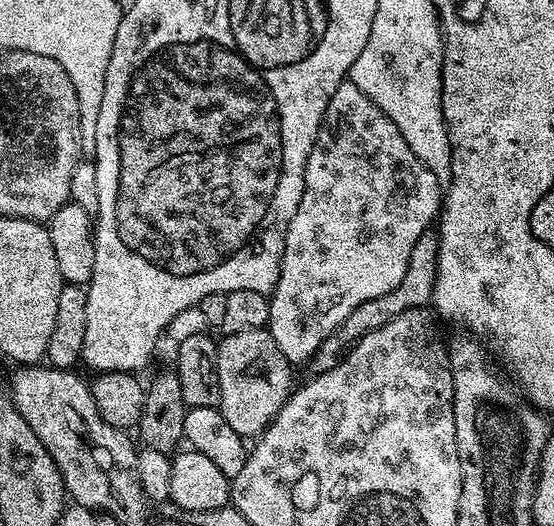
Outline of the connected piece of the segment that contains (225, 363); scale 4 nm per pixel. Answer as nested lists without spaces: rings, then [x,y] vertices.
[[[267,328],[241,330],[237,334],[226,334],[222,339],[218,341],[217,354],[217,378],[221,382],[218,410],[239,436],[258,437],[281,411],[293,391],[292,365],[287,363]]]

